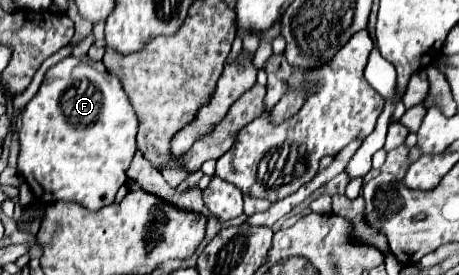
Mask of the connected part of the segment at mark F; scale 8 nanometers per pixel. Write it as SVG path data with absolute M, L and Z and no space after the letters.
M70 55L46 71L38 93L22 111L18 171L34 189L32 193L38 203L78 201L86 209L98 211L114 203L116 191L126 185L126 171L136 153L136 131L138 119L120 79L108 73L102 61L92 61L88 55Z

